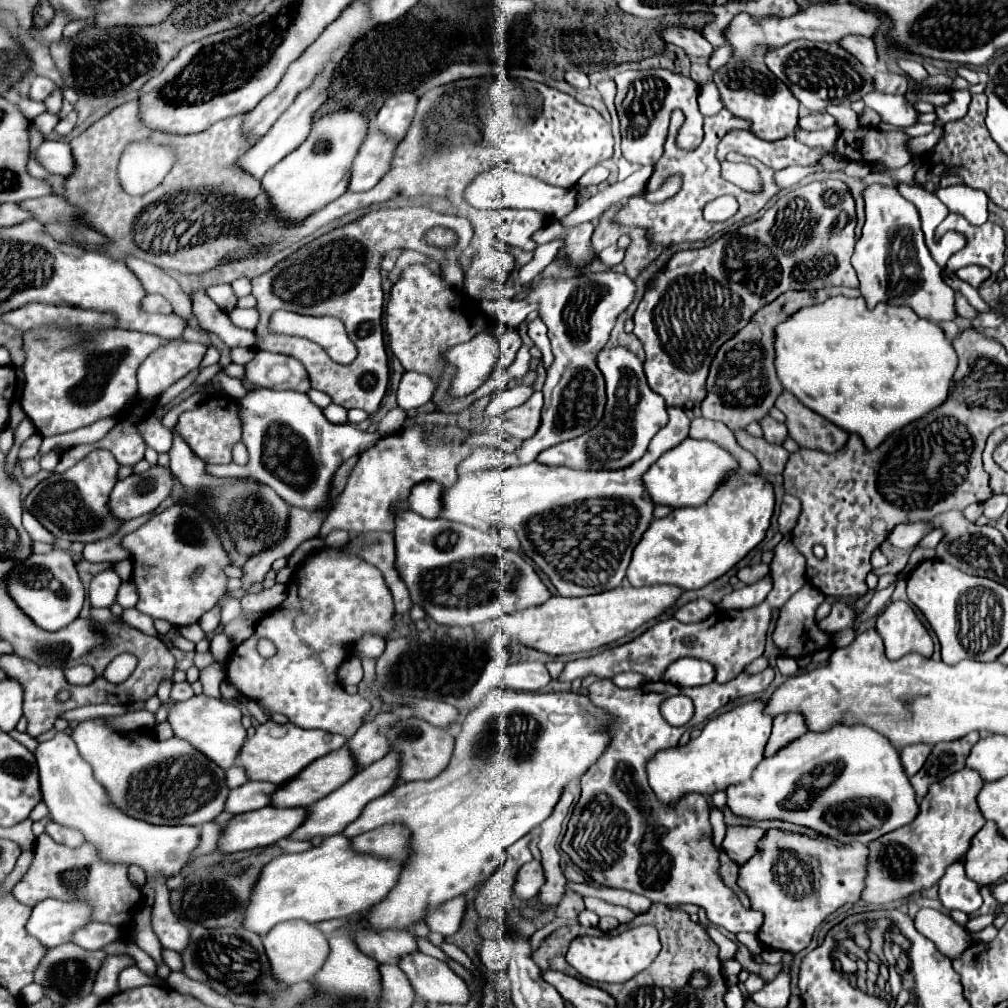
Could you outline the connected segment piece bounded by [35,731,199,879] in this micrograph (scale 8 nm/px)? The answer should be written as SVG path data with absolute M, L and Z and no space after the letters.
M57 731L51 741L45 741L35 751L43 801L49 807L49 817L79 829L87 841L99 845L99 853L109 863L141 865L147 879L155 873L171 877L179 873L191 859L191 851L199 843L199 827L159 827L129 819L117 807L111 807L103 787L95 783L89 763L85 763L75 747L75 741L65 731Z

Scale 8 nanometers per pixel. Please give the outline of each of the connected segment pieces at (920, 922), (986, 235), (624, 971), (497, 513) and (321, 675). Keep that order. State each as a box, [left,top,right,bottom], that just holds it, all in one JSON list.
[[915,909,971,959],[935,213,1005,273],[567,925,661,983],[439,409,691,597],[227,547,395,735]]

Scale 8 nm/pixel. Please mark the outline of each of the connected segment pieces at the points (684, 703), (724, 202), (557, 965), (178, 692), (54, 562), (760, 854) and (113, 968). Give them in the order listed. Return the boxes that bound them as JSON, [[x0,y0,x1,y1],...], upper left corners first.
[[661,695,693,725],[705,195,739,221],[533,933,571,973],[171,681,193,701],[7,549,85,631],[737,829,867,953],[93,955,135,999]]

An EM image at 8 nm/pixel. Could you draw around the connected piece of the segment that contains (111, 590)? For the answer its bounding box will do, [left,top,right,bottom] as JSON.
[89,567,121,607]

